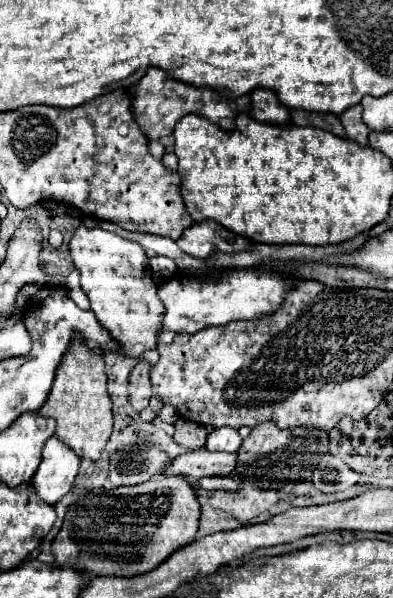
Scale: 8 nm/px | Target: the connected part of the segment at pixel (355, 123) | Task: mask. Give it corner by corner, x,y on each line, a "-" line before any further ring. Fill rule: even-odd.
349,107
345,113
339,115
345,131
347,131
347,137
361,143
361,145
367,145
369,143
369,133
371,129
363,123
361,119
361,107

